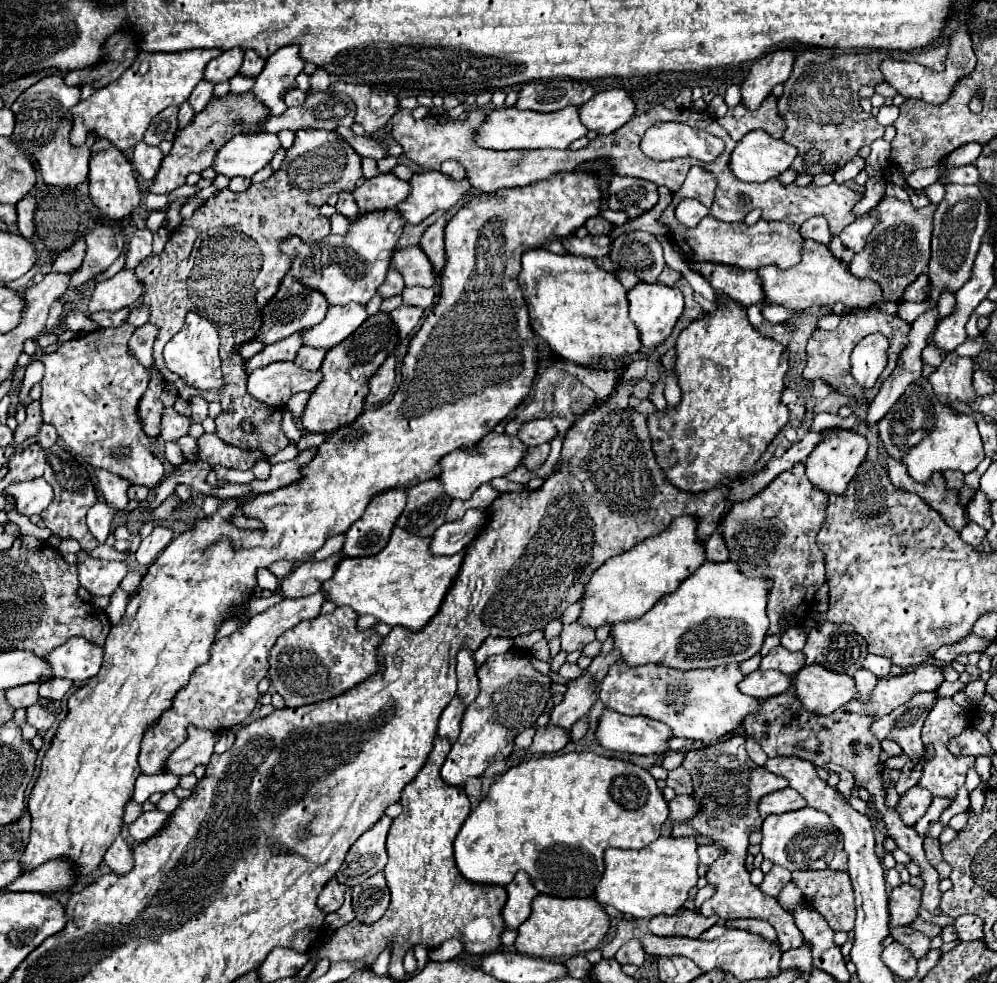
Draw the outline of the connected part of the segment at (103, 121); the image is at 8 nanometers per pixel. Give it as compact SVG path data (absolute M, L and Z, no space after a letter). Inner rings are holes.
M186 50L186 52L140 52L140 58L112 84L94 90L86 100L80 100L72 112L74 112L74 128L70 134L70 140L80 146L84 144L86 136L94 132L98 138L110 140L118 150L134 148L150 120L162 112L168 106L180 106L188 100L194 86L204 78L206 64L220 56L224 50ZM142 60L150 62L150 70L146 74L138 72L138 66Z

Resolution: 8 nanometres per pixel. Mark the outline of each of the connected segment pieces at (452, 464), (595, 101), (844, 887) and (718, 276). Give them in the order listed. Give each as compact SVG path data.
M490 432L484 440L480 440L480 444L476 448L464 448L464 450L444 456L440 460L442 474L438 480L442 482L446 494L450 494L452 498L468 500L480 484L490 482L492 478L498 478L498 476L506 476L508 472L516 470L516 466L524 460L526 452L528 452L528 446L524 446L518 436Z
M606 90L590 98L590 102L580 108L580 120L588 130L612 134L624 126L634 112L636 104L624 90Z
M794 870L792 880L802 890L804 900L824 914L826 922L834 932L852 932L856 920L856 906L854 906L854 890L850 884L850 876L846 872L836 870Z
M710 262L704 264L692 264L694 270L698 270L716 292L724 292L732 300L744 304L744 306L758 306L764 304L764 290L758 272L746 272L732 266L714 266Z

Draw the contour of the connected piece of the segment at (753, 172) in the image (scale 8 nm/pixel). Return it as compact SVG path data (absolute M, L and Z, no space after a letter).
M752 130L734 148L730 166L742 182L766 182L788 170L796 156L798 150L784 140L776 140L764 130Z

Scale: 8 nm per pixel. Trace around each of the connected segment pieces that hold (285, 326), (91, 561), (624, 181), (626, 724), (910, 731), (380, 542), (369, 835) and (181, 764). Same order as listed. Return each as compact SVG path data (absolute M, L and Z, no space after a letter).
M288 274L282 284L280 284L280 290L276 292L276 300L268 302L268 306L264 306L262 310L262 318L264 318L264 324L262 324L262 330L260 330L260 336L256 336L258 340L262 340L264 344L272 344L272 342L278 342L302 328L312 328L316 326L318 322L324 320L326 316L326 310L328 310L328 302L326 298L318 292L318 290L312 290L312 288L306 288L302 286L296 278L292 278L292 274Z
M80 550L78 556L80 556L80 562L78 562L80 584L96 596L110 596L130 570L126 562L96 560L96 558L90 558L84 550Z
M612 176L608 186L608 208L626 212L628 220L642 216L658 202L658 186L648 180Z
M604 710L596 738L604 748L648 756L668 752L672 730L666 724L644 716L624 716L620 712Z
M936 690L920 692L904 706L896 708L892 714L876 720L872 724L872 732L880 740L888 740L888 738L894 740L908 758L920 760L924 756L920 730L934 704L936 704Z
M388 490L376 496L362 518L346 532L344 554L346 556L372 556L380 552L392 534L392 528L406 506L404 490Z
M382 816L366 834L362 834L348 850L344 864L338 870L338 882L356 886L386 866L386 834L390 818Z
M194 726L188 728L188 740L172 752L172 758L168 758L168 772L186 776L198 764L206 764L214 752L218 738L220 730L200 730Z

